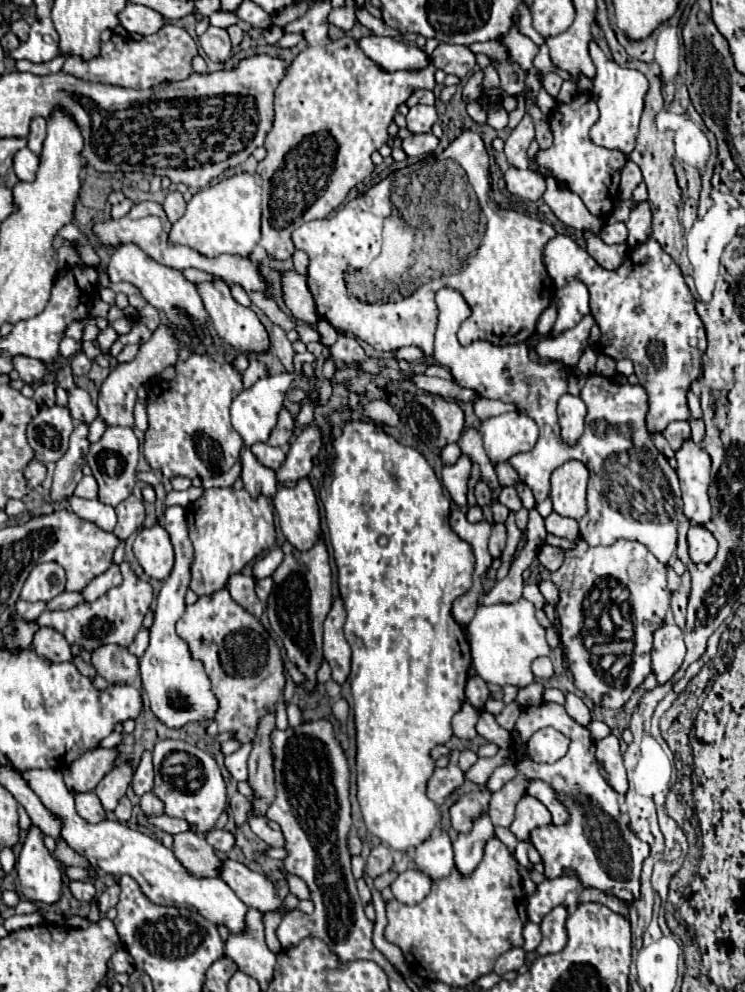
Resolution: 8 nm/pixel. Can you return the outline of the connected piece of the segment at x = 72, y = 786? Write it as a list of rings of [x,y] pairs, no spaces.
[[[96,748],[82,754],[62,774],[70,792],[92,792],[98,782],[112,770],[118,758],[116,748]]]

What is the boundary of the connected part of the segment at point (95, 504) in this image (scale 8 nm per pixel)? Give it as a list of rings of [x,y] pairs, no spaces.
[[[72,496],[70,504],[72,504],[72,512],[76,512],[82,520],[92,522],[106,532],[114,532],[116,512],[114,512],[112,506],[106,506],[98,500],[84,500],[84,498],[78,498],[78,496]]]

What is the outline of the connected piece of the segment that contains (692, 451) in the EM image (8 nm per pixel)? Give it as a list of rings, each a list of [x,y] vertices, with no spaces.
[[[686,440],[676,452],[678,478],[684,500],[684,516],[690,524],[704,526],[712,518],[708,484],[710,484],[710,456],[692,440]]]

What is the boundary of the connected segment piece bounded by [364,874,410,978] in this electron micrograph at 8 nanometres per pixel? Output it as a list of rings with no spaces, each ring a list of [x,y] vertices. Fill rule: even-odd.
[[[364,874],[364,880],[366,880],[366,884],[368,884],[368,888],[370,888],[370,892],[372,892],[372,904],[374,904],[374,910],[376,910],[376,922],[374,922],[374,946],[386,956],[386,960],[402,974],[402,976],[410,976],[410,972],[408,972],[408,966],[406,966],[406,960],[404,960],[404,956],[402,956],[402,950],[398,948],[398,946],[394,946],[394,944],[390,944],[390,942],[386,942],[386,938],[384,938],[384,928],[386,928],[386,902],[384,902],[384,898],[382,898],[382,894],[380,894],[380,890],[374,886],[374,880],[368,876],[368,874]]]

